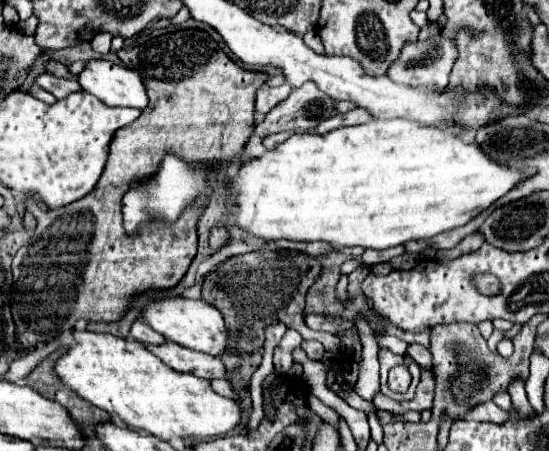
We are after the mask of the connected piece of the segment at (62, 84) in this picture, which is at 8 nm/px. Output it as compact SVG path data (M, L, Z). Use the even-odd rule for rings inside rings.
M41 74L41 76L37 78L37 84L39 84L41 88L45 88L47 92L51 92L55 98L65 98L65 96L69 96L71 92L83 90L77 80L57 78L57 76L53 76L53 74Z

